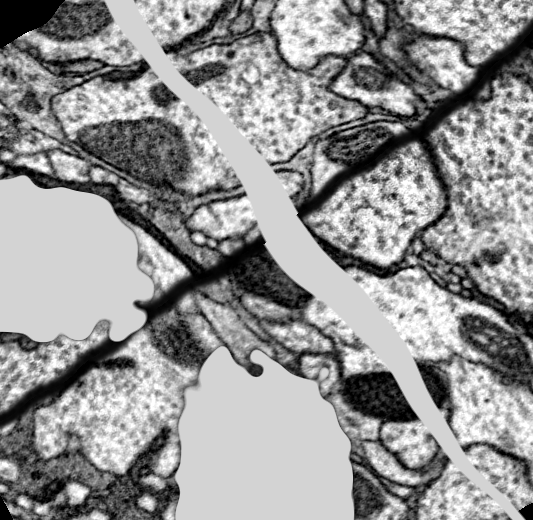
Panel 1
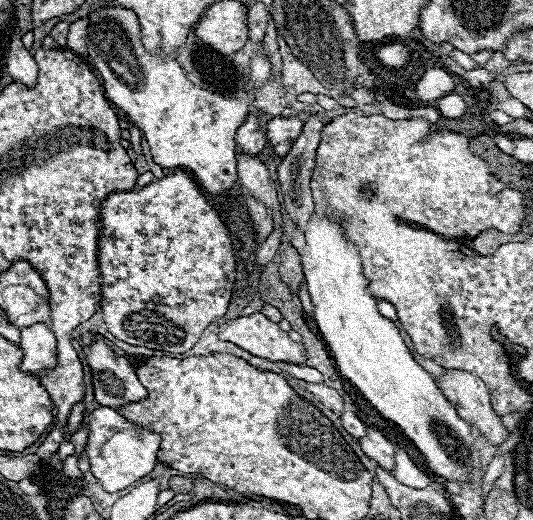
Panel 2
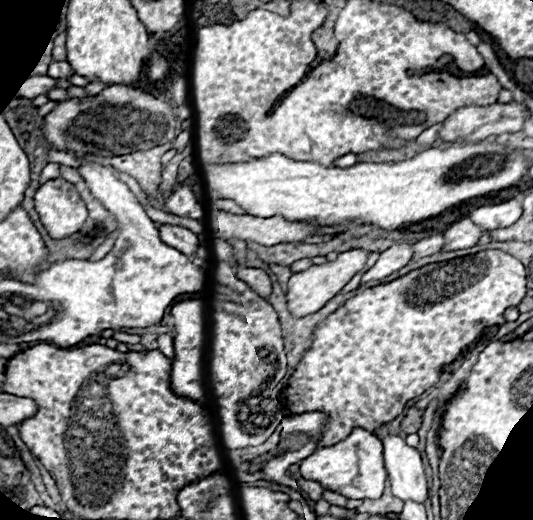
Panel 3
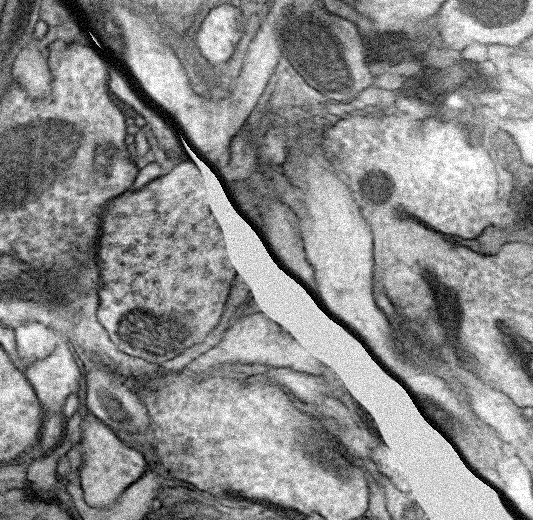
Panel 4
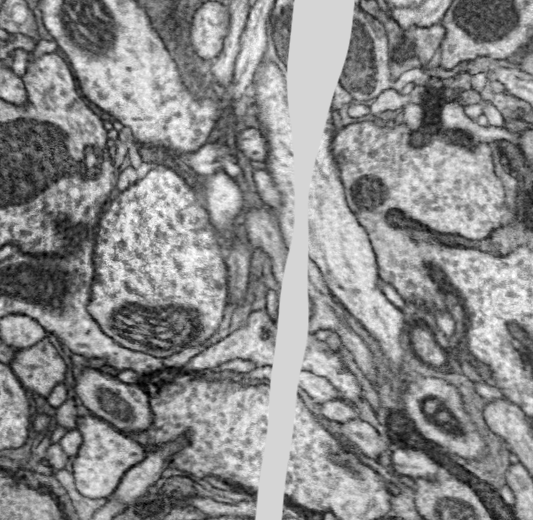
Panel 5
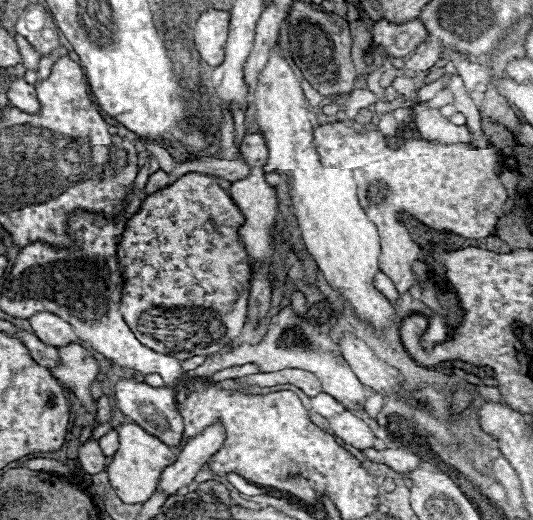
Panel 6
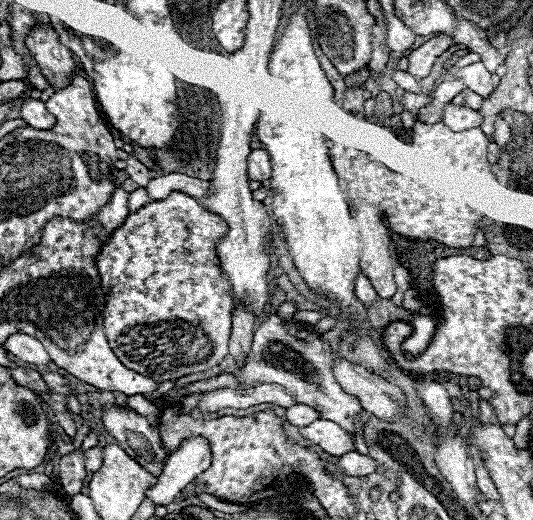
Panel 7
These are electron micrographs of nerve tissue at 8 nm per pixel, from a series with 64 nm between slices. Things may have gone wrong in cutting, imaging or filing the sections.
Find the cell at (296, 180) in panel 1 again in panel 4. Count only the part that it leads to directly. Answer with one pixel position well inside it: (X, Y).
(254, 340)

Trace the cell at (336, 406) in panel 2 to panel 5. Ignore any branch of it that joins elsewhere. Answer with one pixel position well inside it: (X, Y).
(321, 392)

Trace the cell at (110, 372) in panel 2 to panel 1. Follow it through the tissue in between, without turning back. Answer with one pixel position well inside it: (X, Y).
(363, 79)

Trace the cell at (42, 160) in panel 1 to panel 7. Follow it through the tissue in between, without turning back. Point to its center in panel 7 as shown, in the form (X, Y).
(354, 464)

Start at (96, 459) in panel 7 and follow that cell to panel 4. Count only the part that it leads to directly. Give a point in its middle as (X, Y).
(76, 455)

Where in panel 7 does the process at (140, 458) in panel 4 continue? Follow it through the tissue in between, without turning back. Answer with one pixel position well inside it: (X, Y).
(117, 491)

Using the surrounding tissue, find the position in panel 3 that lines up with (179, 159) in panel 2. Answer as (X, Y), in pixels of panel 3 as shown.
(161, 305)

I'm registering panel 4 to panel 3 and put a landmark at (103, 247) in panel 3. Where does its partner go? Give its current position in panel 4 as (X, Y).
(204, 89)

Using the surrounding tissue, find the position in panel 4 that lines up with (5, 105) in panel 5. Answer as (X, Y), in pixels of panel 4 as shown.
(26, 104)

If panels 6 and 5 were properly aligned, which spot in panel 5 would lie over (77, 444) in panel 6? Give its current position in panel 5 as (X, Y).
(41, 441)

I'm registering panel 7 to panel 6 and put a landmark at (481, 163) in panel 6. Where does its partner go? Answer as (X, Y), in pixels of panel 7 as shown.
(475, 147)

